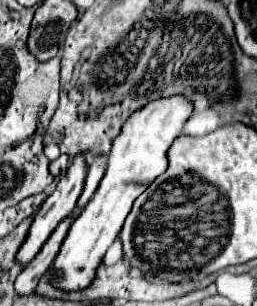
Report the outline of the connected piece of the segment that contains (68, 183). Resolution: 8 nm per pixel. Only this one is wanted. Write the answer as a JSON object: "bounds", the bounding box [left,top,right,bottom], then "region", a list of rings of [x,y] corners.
{"bounds":[17,152,87,264],"region":[[[79,152],[71,158],[71,164],[65,176],[59,180],[55,192],[41,204],[41,210],[31,224],[29,236],[19,250],[17,258],[21,264],[29,264],[35,258],[35,254],[41,250],[45,240],[51,236],[53,228],[57,228],[57,224],[73,212],[83,192],[85,176],[87,176],[87,158],[85,152]]]}

